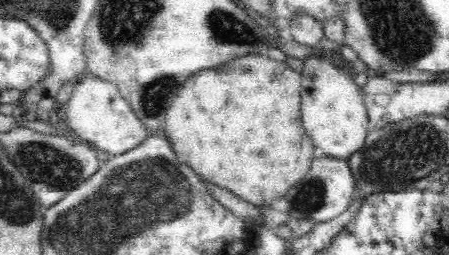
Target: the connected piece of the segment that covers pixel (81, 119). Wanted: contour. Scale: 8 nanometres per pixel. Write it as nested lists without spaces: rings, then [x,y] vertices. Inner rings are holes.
[[[91,73],[74,85],[66,104],[66,121],[74,137],[96,150],[102,149],[109,157],[135,149],[149,135],[130,104],[119,93],[114,83],[103,81]]]

